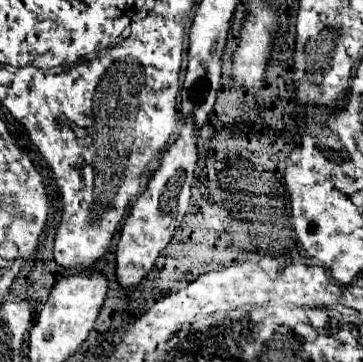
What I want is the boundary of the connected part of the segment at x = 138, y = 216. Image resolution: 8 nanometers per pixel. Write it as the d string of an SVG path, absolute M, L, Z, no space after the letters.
M191 119L185 121L179 137L169 145L167 153L163 155L161 167L151 177L147 189L143 195L135 201L131 207L125 225L121 229L121 237L115 251L115 277L123 291L133 291L141 279L153 269L155 259L161 255L161 251L169 245L173 239L191 197L191 185L193 185L193 173L197 163L197 133L193 131Z

